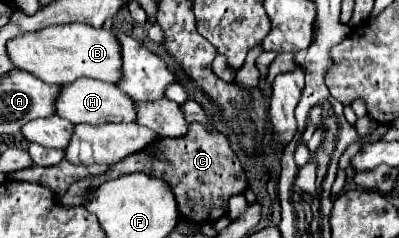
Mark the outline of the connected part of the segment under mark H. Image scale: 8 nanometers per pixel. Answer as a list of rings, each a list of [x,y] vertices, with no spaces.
[[[79,78],[63,86],[63,94],[57,102],[57,114],[73,124],[105,124],[105,122],[137,122],[135,102],[115,84],[99,82],[91,78]]]

